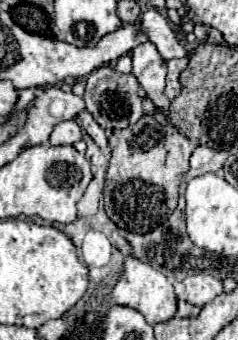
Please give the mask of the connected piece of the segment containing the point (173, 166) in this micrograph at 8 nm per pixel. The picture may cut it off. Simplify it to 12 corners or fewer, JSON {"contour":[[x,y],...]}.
{"contour":[[160,109],[112,131],[106,213],[148,233],[176,209],[194,143]]}

